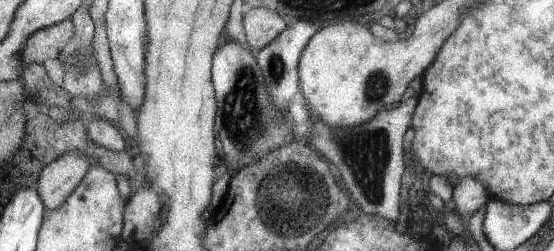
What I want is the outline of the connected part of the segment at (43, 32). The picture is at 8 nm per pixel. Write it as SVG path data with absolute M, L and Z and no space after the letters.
M72 17L36 31L32 37L28 37L28 43L22 51L22 67L28 67L32 63L46 63L48 59L60 59L74 35L76 25Z

